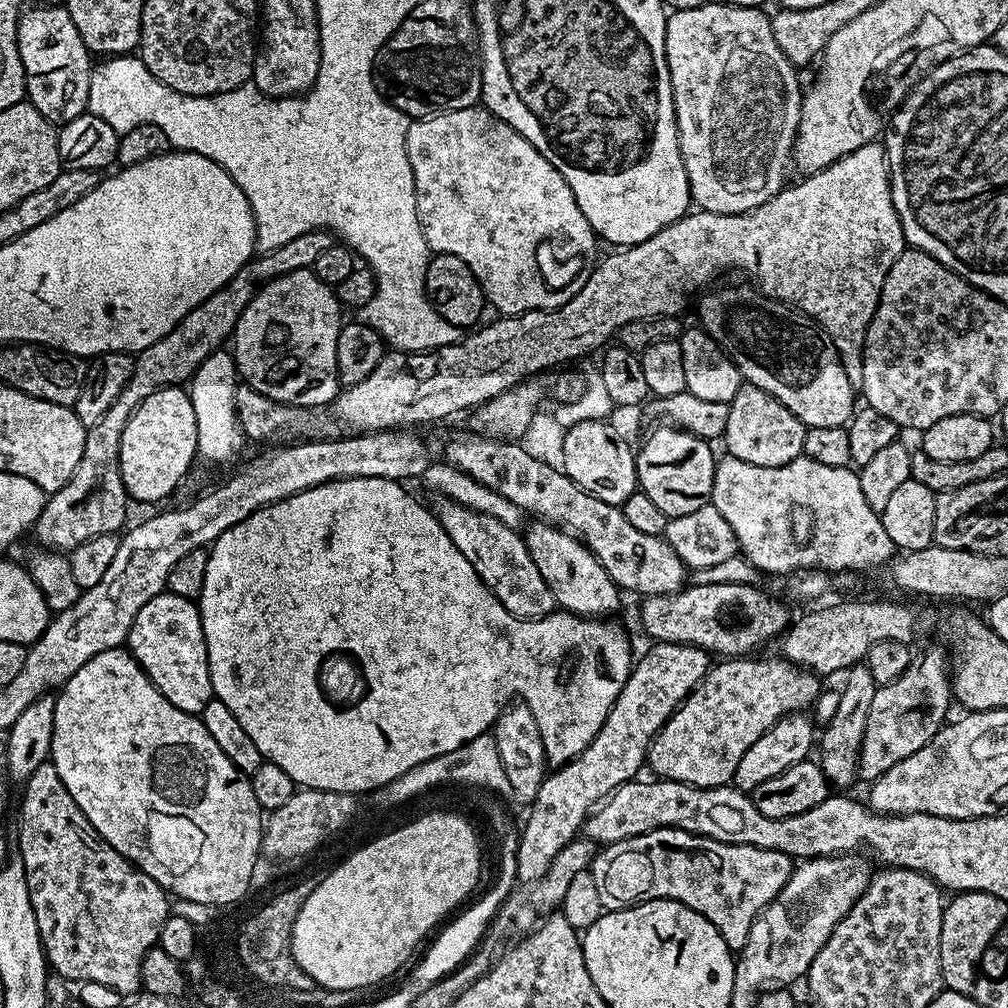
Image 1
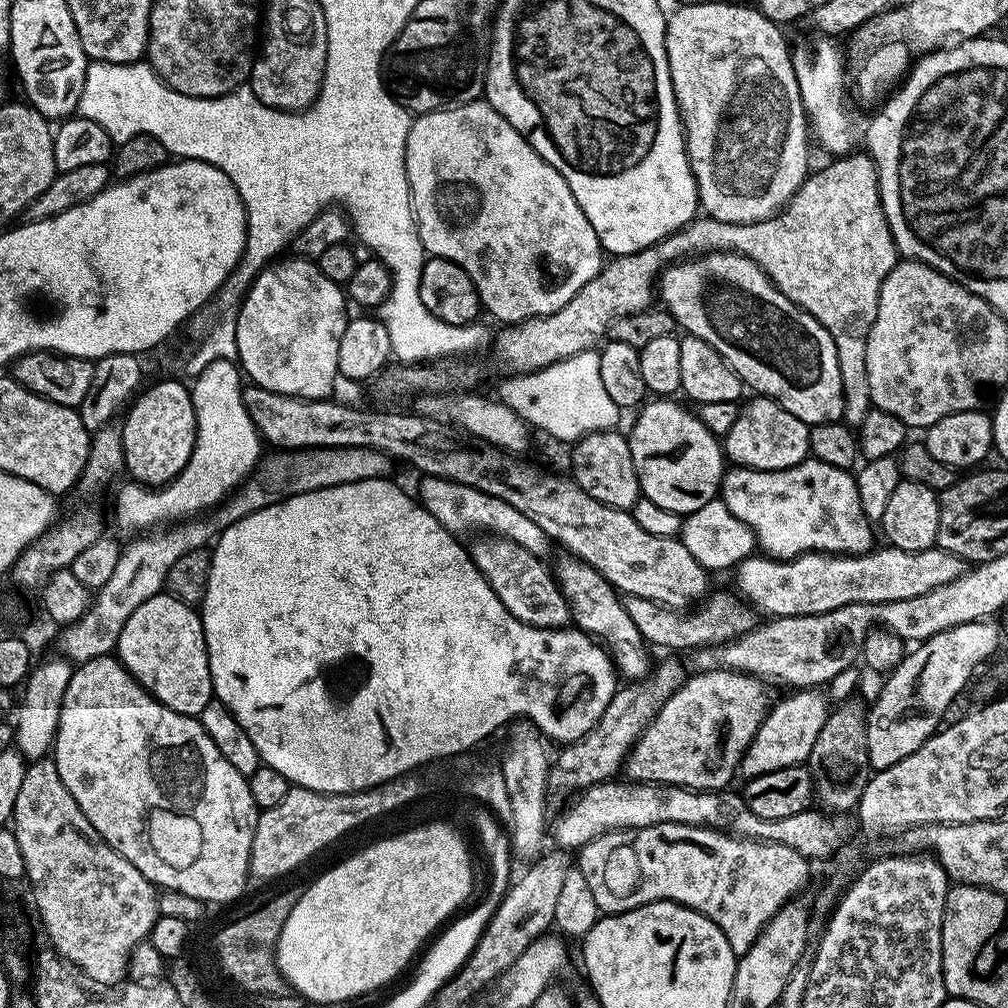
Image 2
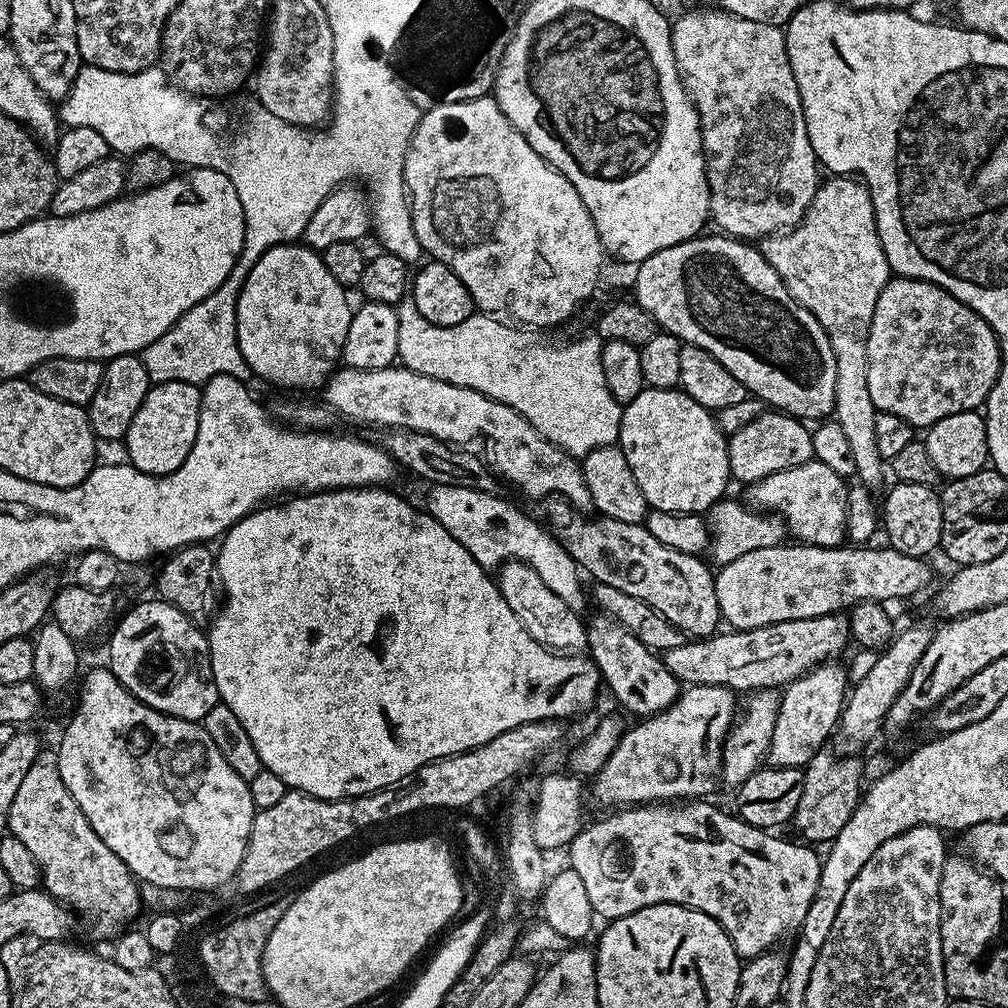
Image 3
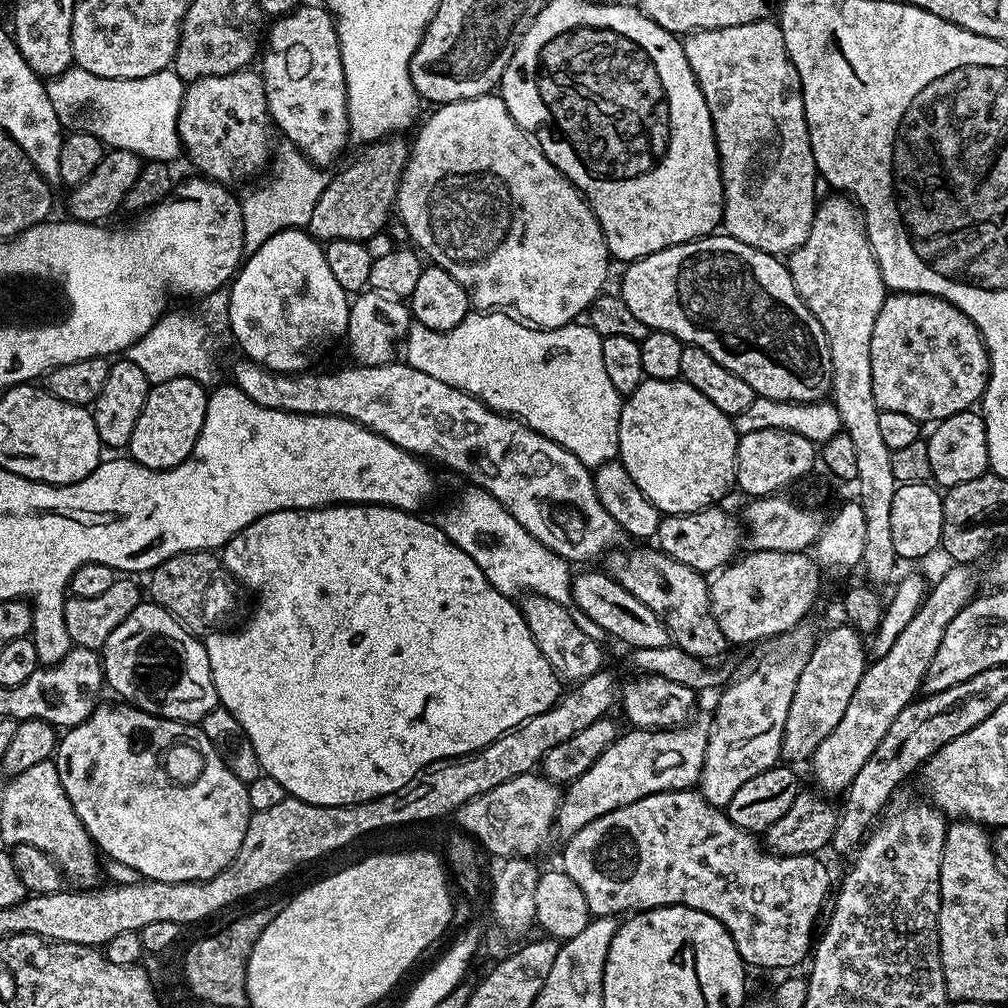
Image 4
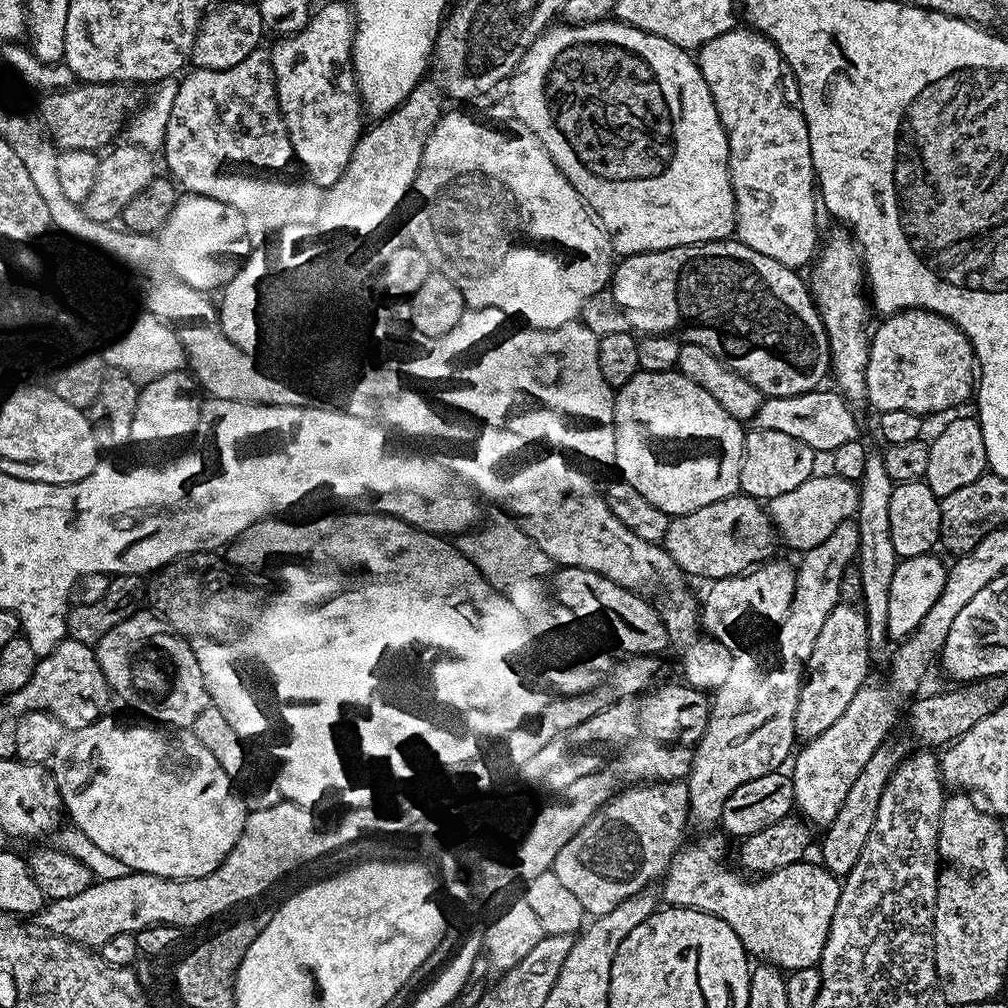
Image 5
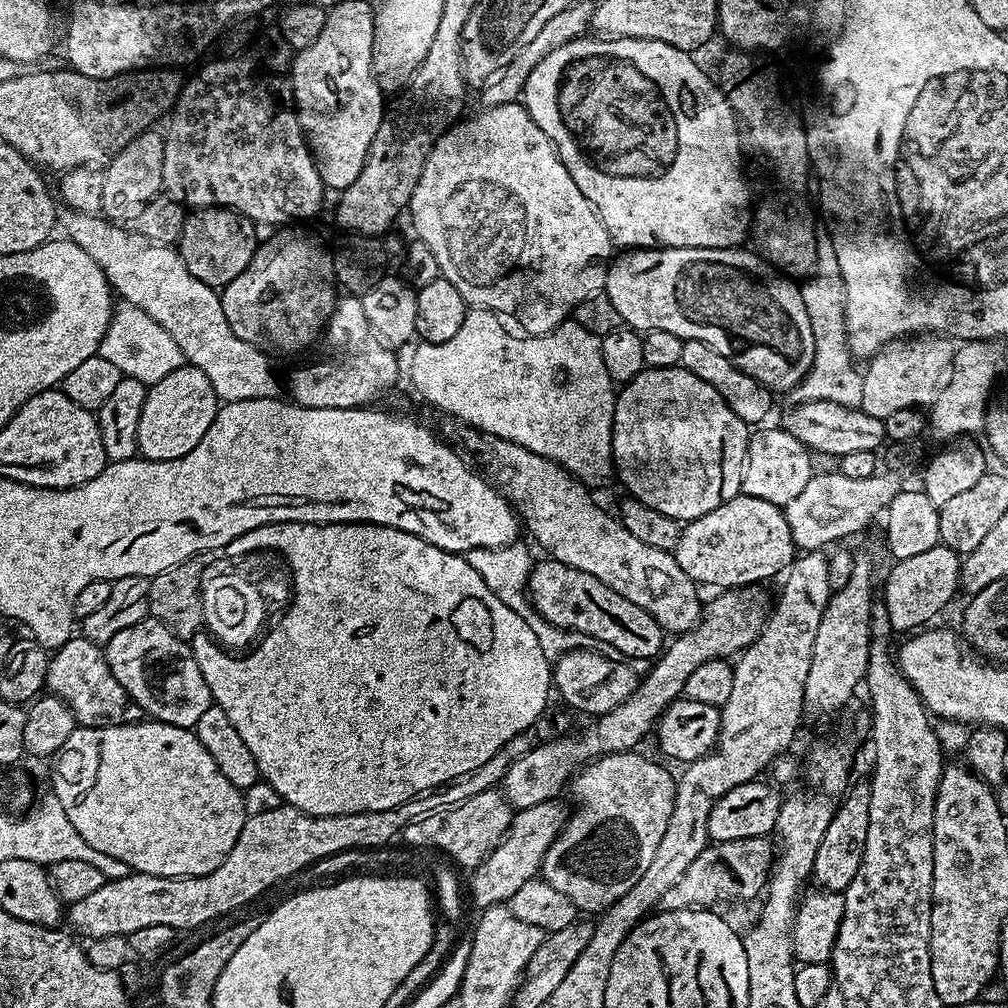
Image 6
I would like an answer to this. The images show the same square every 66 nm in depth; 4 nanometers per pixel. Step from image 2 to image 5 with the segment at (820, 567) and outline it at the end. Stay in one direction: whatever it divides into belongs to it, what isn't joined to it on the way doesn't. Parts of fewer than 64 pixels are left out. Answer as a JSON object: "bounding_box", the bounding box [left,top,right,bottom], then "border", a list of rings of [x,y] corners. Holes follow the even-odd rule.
{"bounding_box":[700,558,796,650],"border":[[[773,558],[737,576],[711,581],[707,588],[700,609],[703,631],[722,642],[722,646],[740,650],[751,645],[748,643],[758,639],[768,627],[779,626],[786,618],[796,589],[796,568]]]}

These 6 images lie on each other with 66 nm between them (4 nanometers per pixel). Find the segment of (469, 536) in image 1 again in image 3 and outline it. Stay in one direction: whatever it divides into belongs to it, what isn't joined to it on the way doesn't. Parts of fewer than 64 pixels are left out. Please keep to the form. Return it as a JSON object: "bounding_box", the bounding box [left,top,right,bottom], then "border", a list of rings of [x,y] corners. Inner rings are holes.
{"bounding_box":[498,560,588,654],"border":[[[508,560],[500,565],[498,574],[500,574],[500,576],[498,575],[498,583],[502,598],[506,598],[506,606],[510,606],[510,610],[514,610],[514,618],[518,618],[518,622],[522,622],[522,626],[530,634],[530,638],[537,640],[544,648],[551,648],[557,654],[580,654],[587,649],[588,634],[581,613],[574,611],[570,605],[562,602],[562,598],[558,594],[554,594],[554,591],[542,582],[542,578],[535,573],[531,566],[522,561]]]}

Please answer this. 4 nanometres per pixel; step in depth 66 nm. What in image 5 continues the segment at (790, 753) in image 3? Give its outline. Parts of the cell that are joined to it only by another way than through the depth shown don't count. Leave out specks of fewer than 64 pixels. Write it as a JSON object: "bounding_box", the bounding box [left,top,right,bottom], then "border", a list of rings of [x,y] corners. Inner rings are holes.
{"bounding_box":[794,604,869,742],"border":[[[837,604],[834,610],[830,610],[830,618],[826,618],[817,640],[814,642],[814,650],[808,659],[808,666],[804,673],[804,684],[800,687],[798,698],[798,714],[794,714],[794,726],[796,727],[796,739],[807,742],[818,738],[829,726],[834,726],[838,718],[850,706],[854,694],[858,694],[860,687],[869,679],[868,668],[868,623],[863,611],[855,604]]]}

